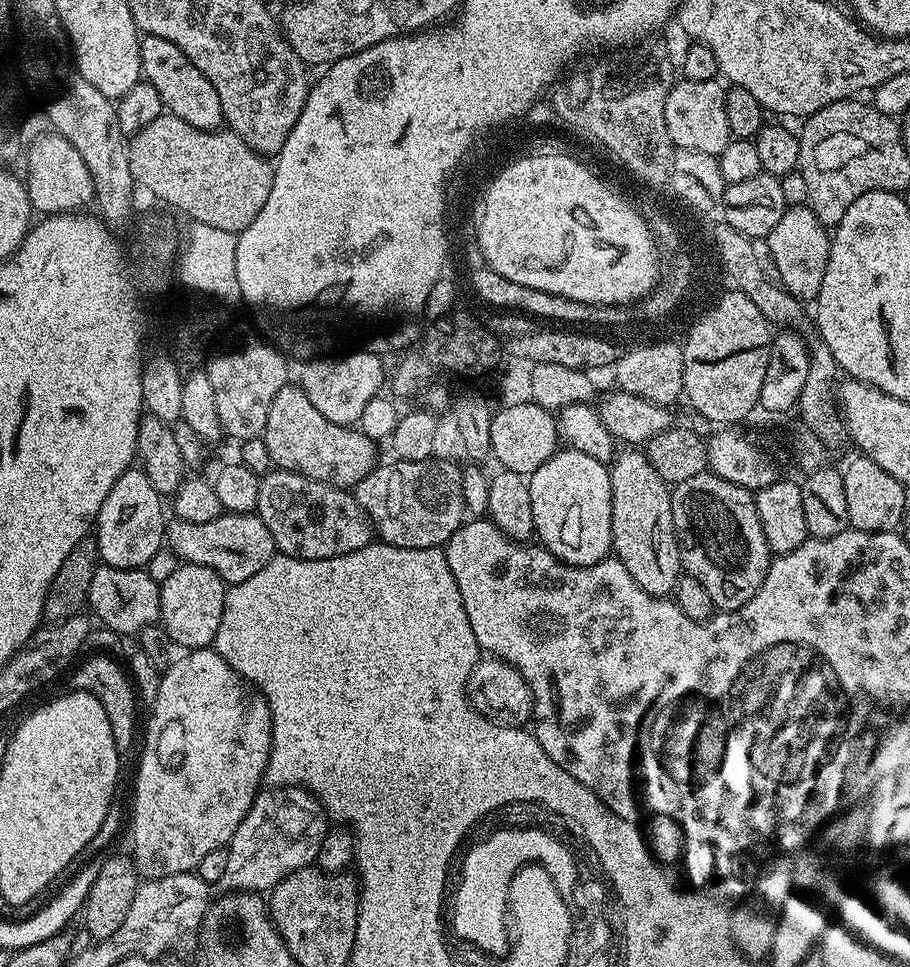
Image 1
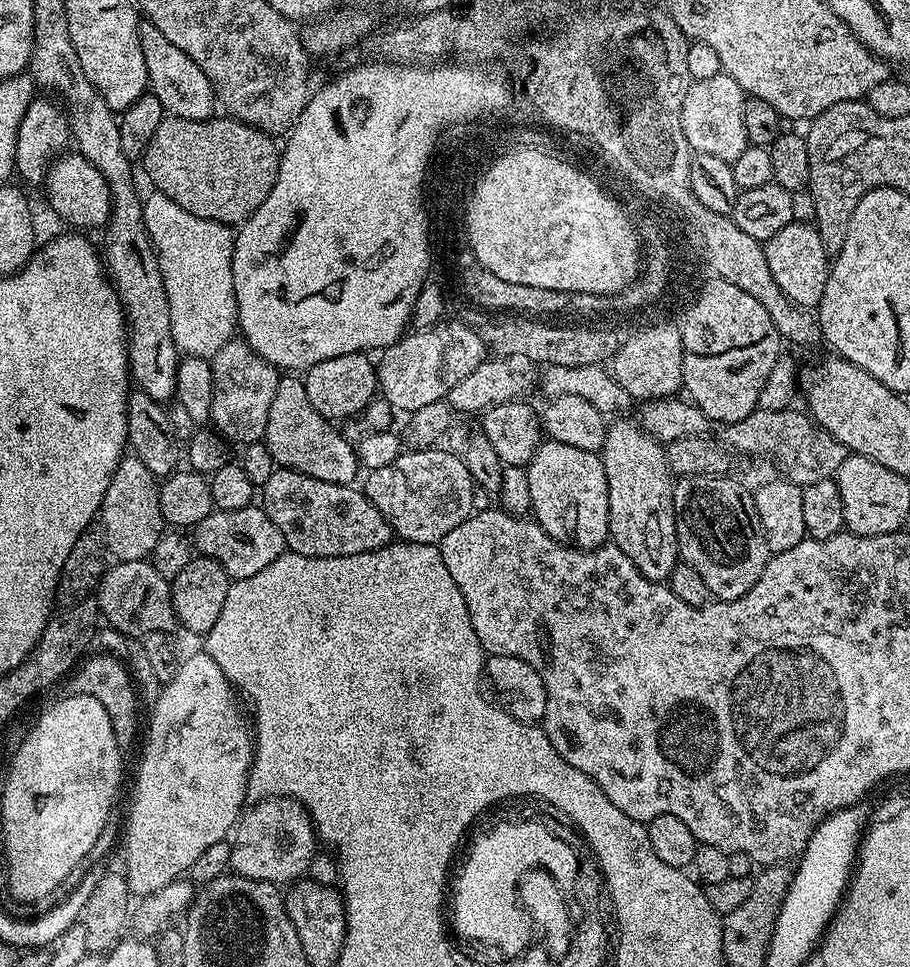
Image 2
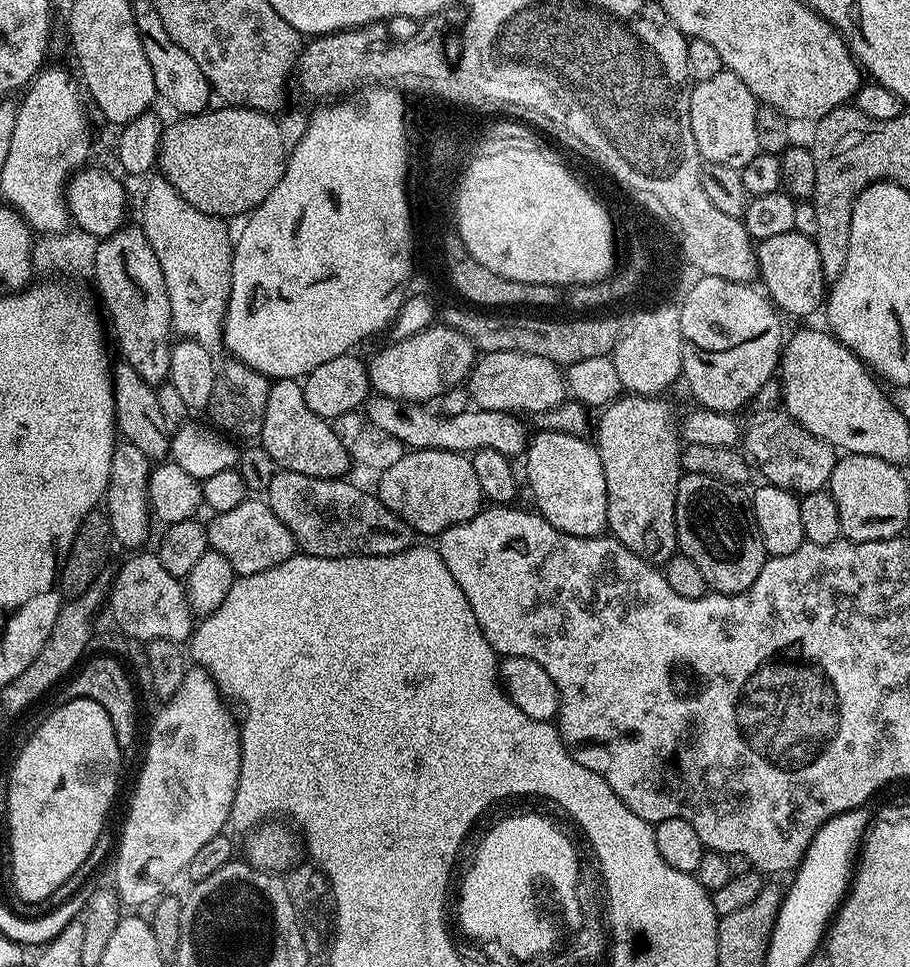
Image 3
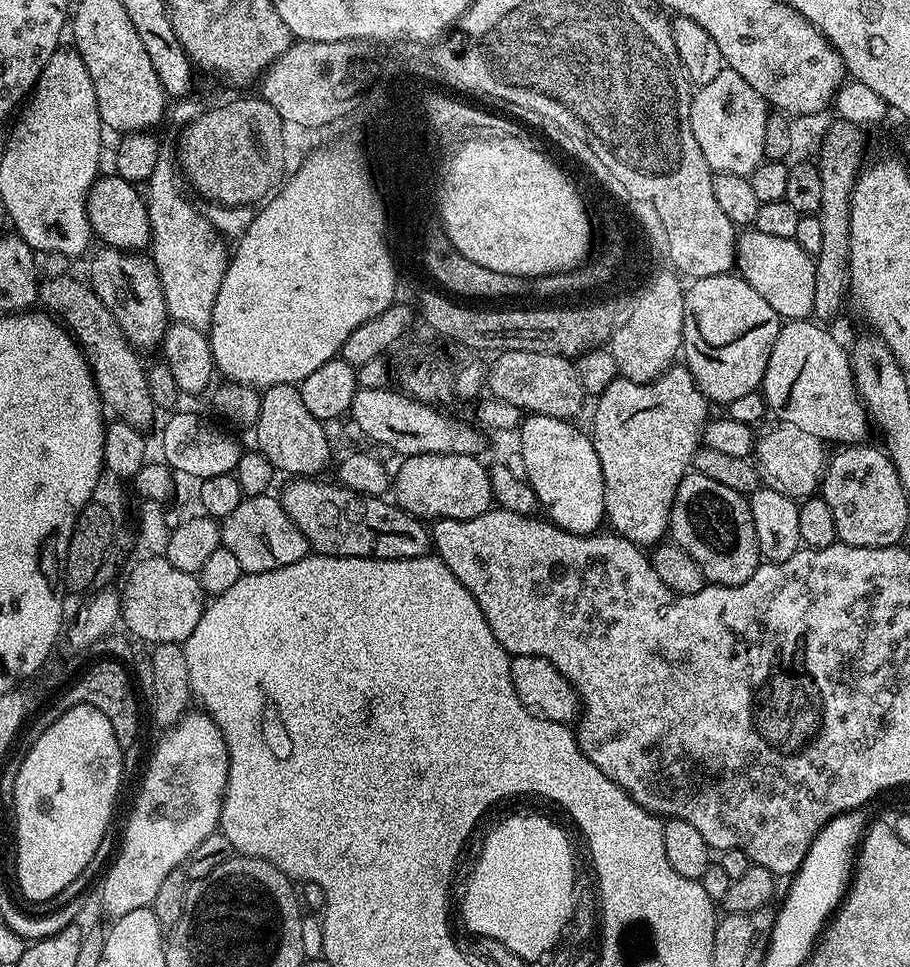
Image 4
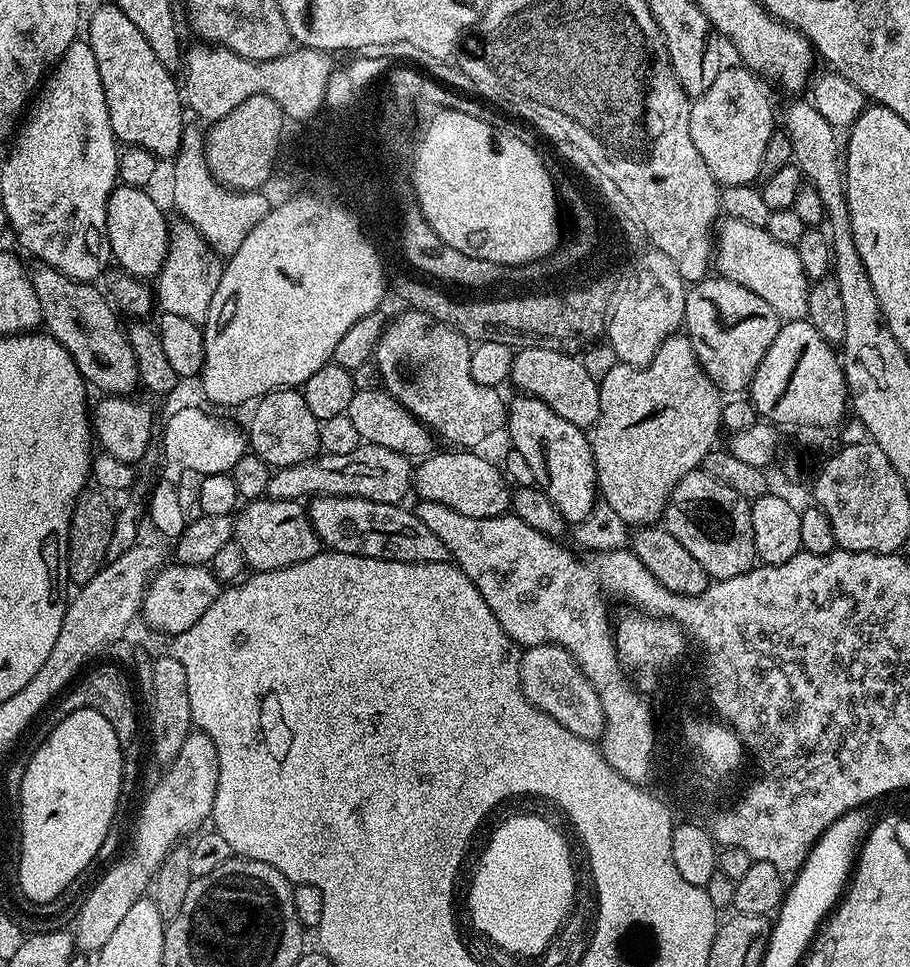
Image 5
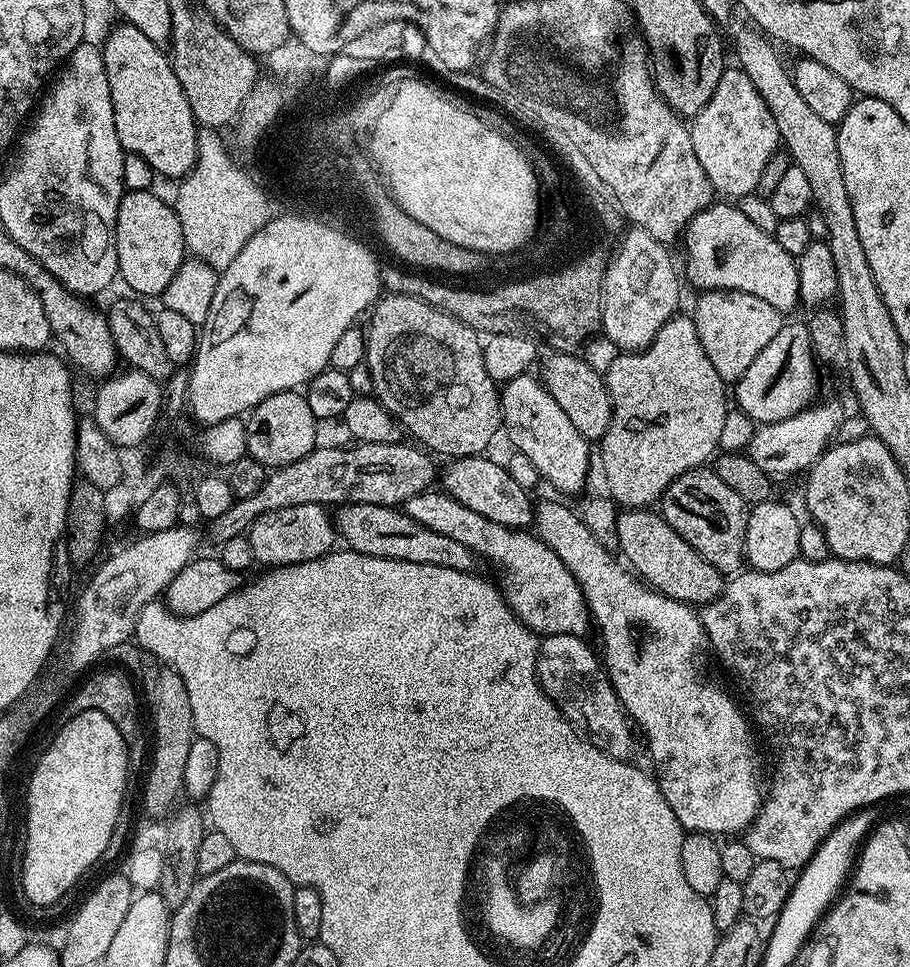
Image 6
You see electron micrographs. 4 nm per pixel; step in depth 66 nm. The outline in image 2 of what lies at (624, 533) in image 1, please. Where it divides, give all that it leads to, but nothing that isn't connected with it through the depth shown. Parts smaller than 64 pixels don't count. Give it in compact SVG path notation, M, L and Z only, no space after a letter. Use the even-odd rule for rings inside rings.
M616 418L607 425L605 444L602 451L604 473L608 479L608 535L634 566L646 578L657 582L667 581L676 569L680 547L676 541L676 515L674 514L674 477L668 468L665 445L644 431L635 419Z

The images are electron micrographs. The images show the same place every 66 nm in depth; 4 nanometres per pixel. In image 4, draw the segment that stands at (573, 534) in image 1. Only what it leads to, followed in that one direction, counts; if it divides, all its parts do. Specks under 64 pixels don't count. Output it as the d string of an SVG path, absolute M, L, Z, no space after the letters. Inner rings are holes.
M525 415L518 429L518 449L526 462L528 484L534 490L537 505L548 511L547 519L570 534L590 536L606 520L602 466L591 435L579 432L572 424L571 419Z

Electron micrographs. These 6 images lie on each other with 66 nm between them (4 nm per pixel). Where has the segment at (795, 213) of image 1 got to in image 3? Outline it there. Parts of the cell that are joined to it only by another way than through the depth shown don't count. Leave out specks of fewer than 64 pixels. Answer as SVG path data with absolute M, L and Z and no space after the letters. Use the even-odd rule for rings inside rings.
M793 230L759 241L756 244L756 267L763 291L781 313L812 316L819 308L821 311L826 300L826 281L822 274L822 258L813 237Z

